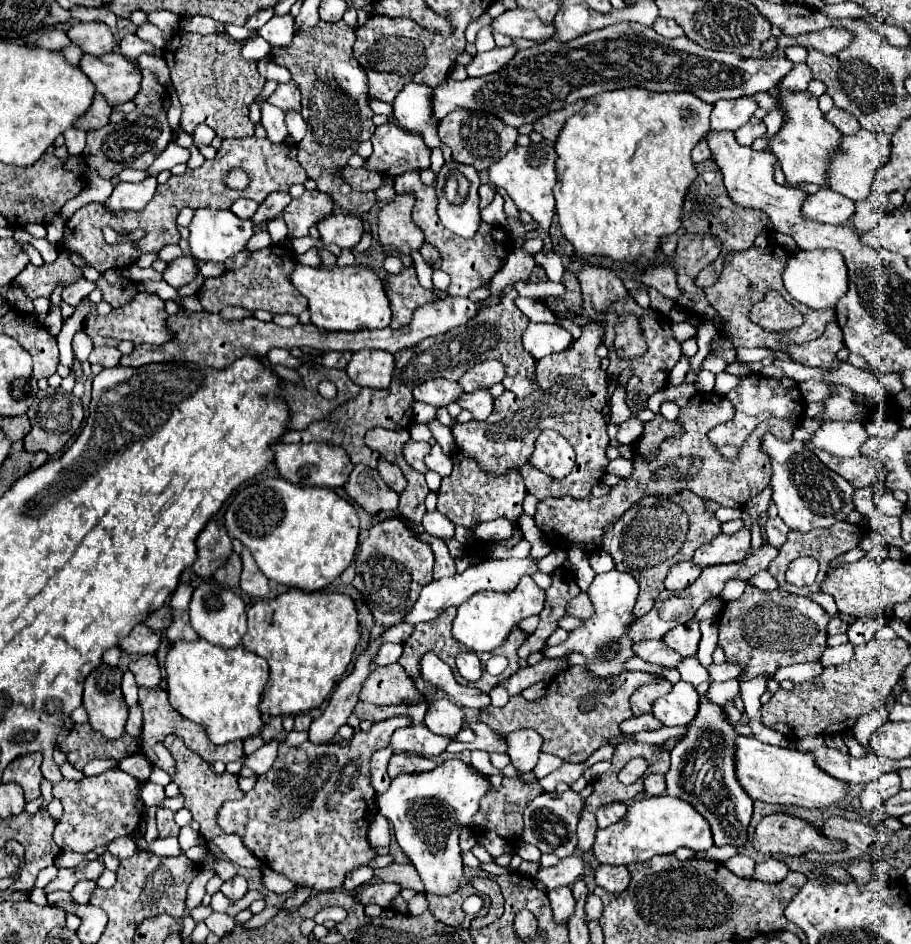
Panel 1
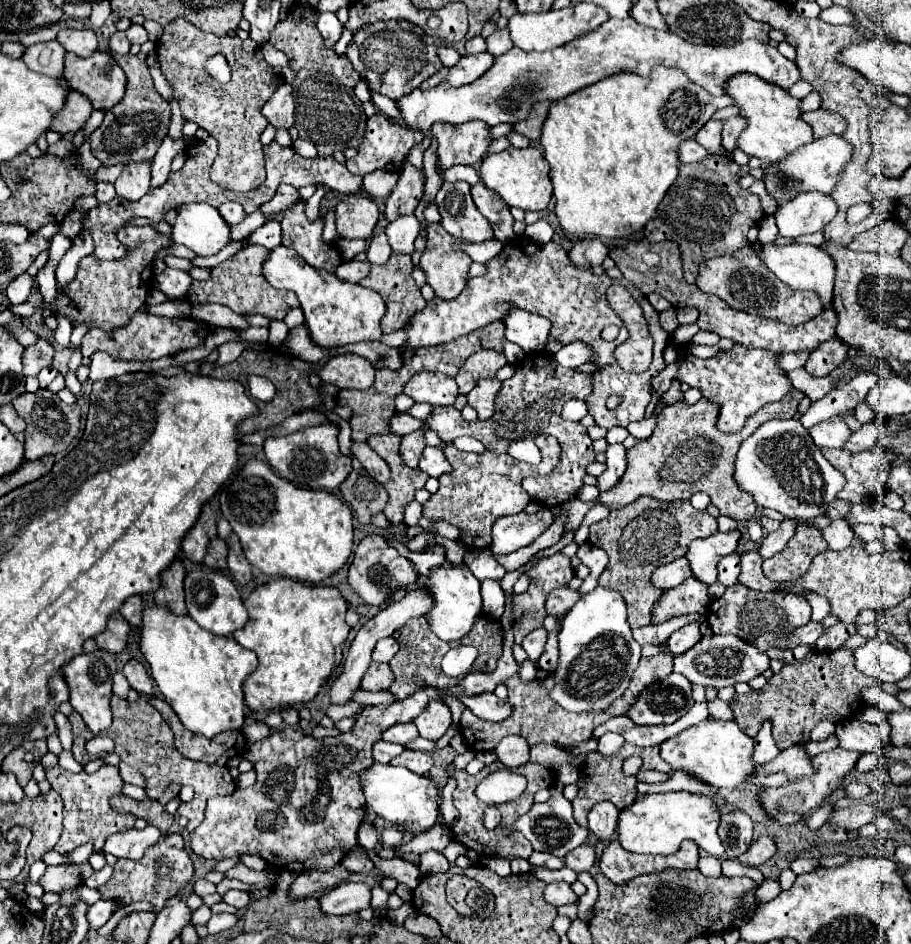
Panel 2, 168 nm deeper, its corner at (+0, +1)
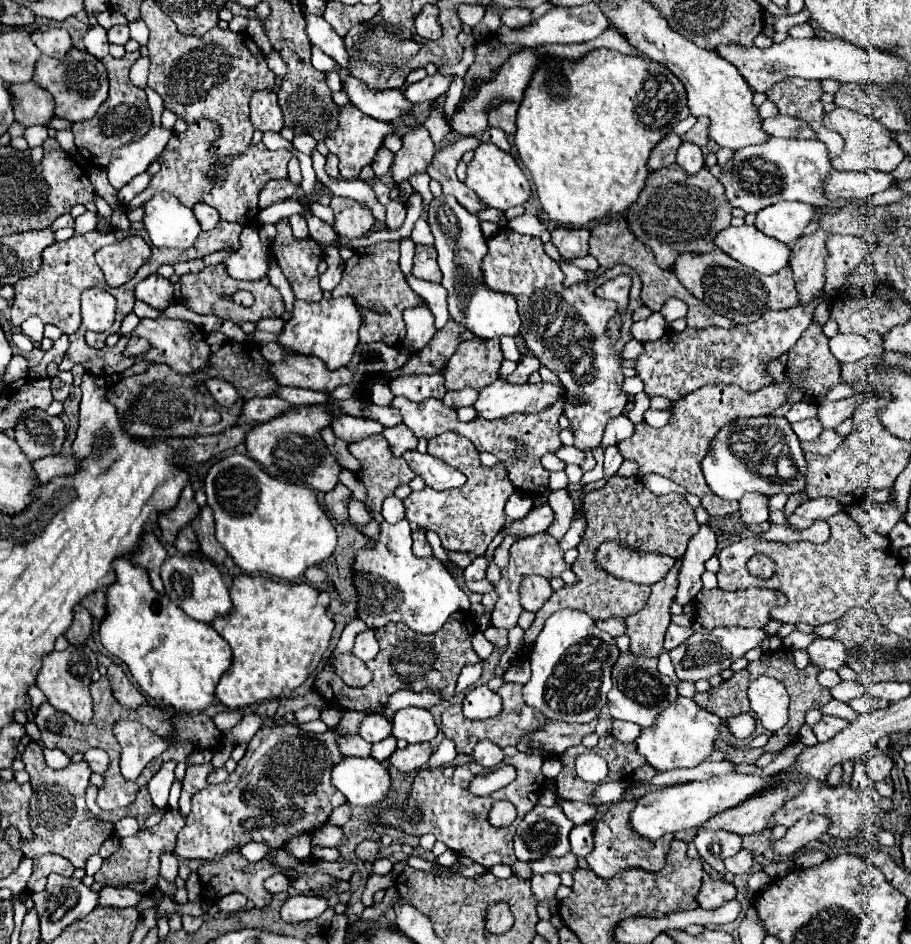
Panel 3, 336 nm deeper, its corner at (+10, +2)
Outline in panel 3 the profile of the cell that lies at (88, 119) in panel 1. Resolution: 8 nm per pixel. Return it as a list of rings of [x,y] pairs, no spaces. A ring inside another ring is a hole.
[[[34,82],[28,84],[10,84],[10,92],[14,94],[16,120],[22,126],[44,126],[48,128],[54,118],[54,98],[50,92],[40,88]]]

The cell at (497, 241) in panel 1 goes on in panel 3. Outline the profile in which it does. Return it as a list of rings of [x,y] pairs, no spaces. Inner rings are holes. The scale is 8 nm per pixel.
[[[424,244],[416,246],[412,274],[420,280],[428,280],[428,282],[436,282],[436,284],[442,282],[442,272],[436,262],[436,250],[432,246],[424,246]]]

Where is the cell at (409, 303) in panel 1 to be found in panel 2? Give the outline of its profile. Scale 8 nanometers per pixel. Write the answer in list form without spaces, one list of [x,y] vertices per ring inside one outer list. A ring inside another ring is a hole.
[[[392,253],[388,263],[372,265],[370,273],[360,283],[364,287],[378,291],[380,297],[384,299],[384,303],[386,303],[386,315],[380,321],[382,333],[392,333],[394,329],[406,327],[408,321],[412,319],[412,315],[418,313],[420,309],[424,309],[424,305],[426,305],[426,301],[420,295],[420,287],[412,279],[412,261],[410,261],[410,255],[406,255],[406,253]]]

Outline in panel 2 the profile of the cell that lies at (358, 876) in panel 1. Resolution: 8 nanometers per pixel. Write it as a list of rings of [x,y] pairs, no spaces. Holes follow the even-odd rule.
[[[352,849],[352,853],[348,853],[348,857],[344,857],[342,865],[346,869],[350,869],[352,873],[370,873],[374,869],[372,859],[362,849]]]

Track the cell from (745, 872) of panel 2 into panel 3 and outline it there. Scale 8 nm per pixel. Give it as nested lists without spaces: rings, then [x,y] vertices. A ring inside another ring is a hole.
[[[704,874],[704,884],[702,884],[702,890],[698,892],[696,900],[698,900],[700,908],[715,910],[720,908],[722,904],[730,902],[736,896],[736,892],[738,890],[732,882],[726,882],[724,878],[714,880],[712,876]]]

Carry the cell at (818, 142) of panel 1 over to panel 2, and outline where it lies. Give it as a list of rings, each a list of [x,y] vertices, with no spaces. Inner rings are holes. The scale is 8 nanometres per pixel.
[[[740,73],[732,75],[724,83],[724,95],[728,95],[734,101],[734,105],[740,109],[738,115],[748,121],[744,133],[740,133],[736,143],[738,149],[742,149],[746,155],[764,161],[780,161],[786,153],[812,141],[810,125],[800,119],[802,115],[802,111],[798,109],[800,99],[790,97],[784,89],[770,85],[752,73]]]

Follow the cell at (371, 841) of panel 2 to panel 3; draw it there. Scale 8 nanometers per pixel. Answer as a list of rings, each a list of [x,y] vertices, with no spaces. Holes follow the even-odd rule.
[[[326,824],[316,834],[312,834],[312,846],[314,848],[326,848],[326,846],[338,846],[344,842],[344,830],[340,826]]]

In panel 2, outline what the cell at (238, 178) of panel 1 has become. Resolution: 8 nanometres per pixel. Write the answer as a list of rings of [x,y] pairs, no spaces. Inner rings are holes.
[[[176,17],[168,25],[164,25],[164,35],[160,37],[156,49],[158,49],[158,61],[160,61],[162,75],[172,85],[174,99],[180,103],[180,111],[182,111],[184,119],[198,123],[220,143],[218,157],[212,163],[212,181],[216,185],[232,189],[232,191],[252,191],[254,187],[262,185],[262,181],[266,179],[266,171],[264,171],[264,153],[262,153],[260,135],[266,129],[268,121],[262,117],[260,109],[272,97],[272,93],[284,83],[284,77],[274,73],[274,69],[264,61],[260,45],[252,39],[240,39],[236,35],[234,37],[230,37],[230,35],[216,37],[212,33],[204,33],[204,31],[196,29],[192,23],[184,21],[182,17],[180,19]],[[216,53],[222,53],[230,65],[232,77],[228,83],[218,83],[204,69],[204,61]]]

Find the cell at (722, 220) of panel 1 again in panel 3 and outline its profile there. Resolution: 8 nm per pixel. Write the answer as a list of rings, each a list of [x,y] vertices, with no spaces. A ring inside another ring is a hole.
[[[672,164],[650,174],[642,196],[628,210],[628,226],[638,240],[652,248],[660,268],[672,268],[680,254],[712,252],[716,234],[730,226],[732,210],[724,186],[710,174],[708,166],[698,174],[688,174],[678,164]]]

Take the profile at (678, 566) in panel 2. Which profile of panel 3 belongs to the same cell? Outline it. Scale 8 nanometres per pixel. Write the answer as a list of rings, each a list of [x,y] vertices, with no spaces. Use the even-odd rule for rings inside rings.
[[[606,542],[596,552],[596,564],[600,564],[606,572],[646,586],[660,582],[674,562],[674,558],[664,554],[638,554],[634,550],[622,548],[618,542]]]

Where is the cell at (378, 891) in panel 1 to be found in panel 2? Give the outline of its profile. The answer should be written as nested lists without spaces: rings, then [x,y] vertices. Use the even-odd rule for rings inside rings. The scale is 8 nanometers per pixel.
[[[340,883],[320,899],[320,909],[326,915],[358,913],[370,905],[370,887],[364,883]]]

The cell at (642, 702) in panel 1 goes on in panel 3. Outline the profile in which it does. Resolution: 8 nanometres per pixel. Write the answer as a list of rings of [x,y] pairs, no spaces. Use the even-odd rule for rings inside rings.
[[[676,560],[676,566],[652,586],[650,600],[646,602],[646,608],[634,616],[626,618],[628,636],[632,640],[630,654],[632,656],[648,656],[648,658],[660,658],[664,652],[664,634],[670,626],[670,604],[676,596],[678,588],[678,568],[680,560]]]

